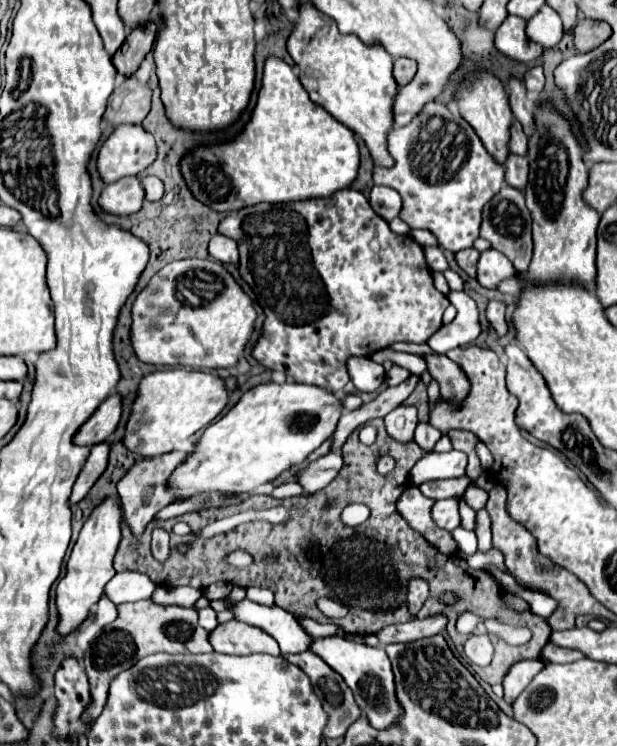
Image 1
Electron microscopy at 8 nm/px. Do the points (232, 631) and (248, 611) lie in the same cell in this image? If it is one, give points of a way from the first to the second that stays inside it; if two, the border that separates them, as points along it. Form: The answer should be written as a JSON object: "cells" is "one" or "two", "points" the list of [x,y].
{"cells":"two","points":[[234,619],[245,622],[250,626],[261,628],[270,636],[273,636],[279,644],[281,655]]}

